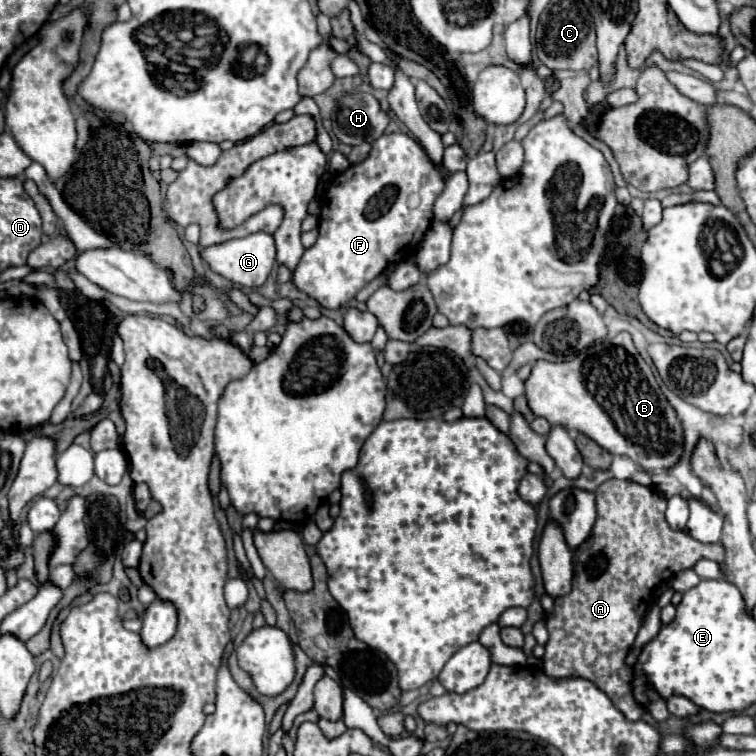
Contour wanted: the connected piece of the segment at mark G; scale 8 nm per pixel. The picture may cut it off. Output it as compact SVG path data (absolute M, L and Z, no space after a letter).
M255 232L255 234L249 234L245 238L235 238L235 240L229 240L229 242L223 242L223 244L217 244L217 246L209 246L207 250L201 250L201 256L209 262L211 270L221 274L223 278L243 286L243 288L259 288L265 284L267 276L271 274L273 270L273 264L275 264L275 240L271 234L265 234L265 232Z

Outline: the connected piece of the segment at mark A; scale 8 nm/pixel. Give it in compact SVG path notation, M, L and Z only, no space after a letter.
M611 478L595 490L595 498L597 520L593 532L577 546L573 556L573 590L555 600L555 610L545 620L549 642L545 644L543 666L545 674L555 680L585 678L593 682L627 720L635 722L645 708L631 694L633 670L623 660L645 614L651 610L651 592L663 580L663 574L669 578L693 568L701 558L715 560L723 568L723 546L695 542L685 530L671 530L665 522L667 498L653 488Z

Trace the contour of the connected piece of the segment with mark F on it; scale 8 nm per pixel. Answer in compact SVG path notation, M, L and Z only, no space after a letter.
M395 132L381 136L371 144L369 156L333 178L333 184L323 196L319 214L319 236L311 248L305 250L297 268L293 270L293 284L323 308L337 310L345 306L361 288L375 280L389 264L407 260L415 254L423 234L433 220L433 204L445 188L445 178L427 158L425 150L407 134Z

